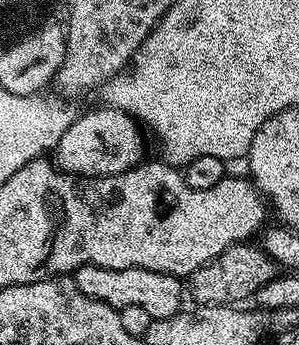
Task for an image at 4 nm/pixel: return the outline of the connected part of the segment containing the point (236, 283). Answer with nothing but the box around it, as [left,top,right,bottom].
[187,243,279,306]

